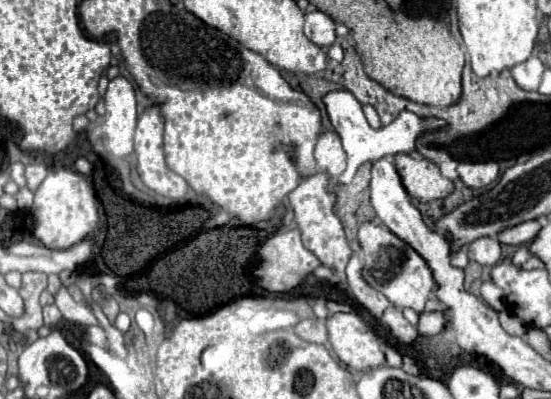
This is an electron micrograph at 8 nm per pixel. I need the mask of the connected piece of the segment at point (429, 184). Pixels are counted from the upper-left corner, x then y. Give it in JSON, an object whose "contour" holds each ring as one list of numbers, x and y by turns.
{"contour":[[402,153,396,155,396,169,410,197,422,203,448,197,454,191,454,183,442,177,440,169,428,159,414,159,412,155]]}

